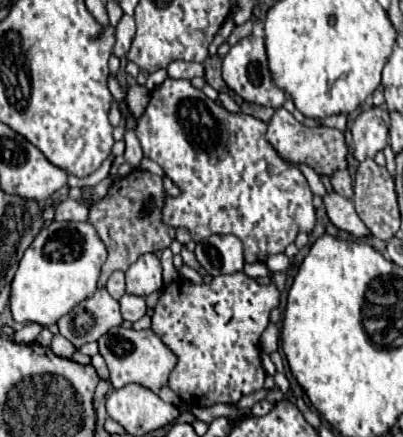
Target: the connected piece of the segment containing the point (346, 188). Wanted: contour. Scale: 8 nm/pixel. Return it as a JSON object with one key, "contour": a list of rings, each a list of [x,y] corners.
{"contour":[[[337,171],[331,177],[331,185],[333,185],[335,193],[339,193],[343,197],[351,197],[353,195],[353,183],[351,183],[351,177],[349,177],[347,171]]]}

